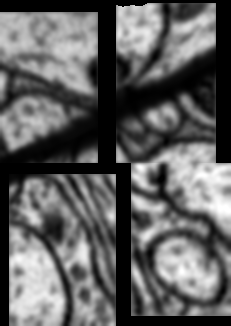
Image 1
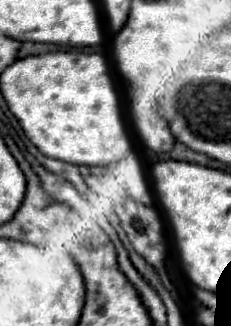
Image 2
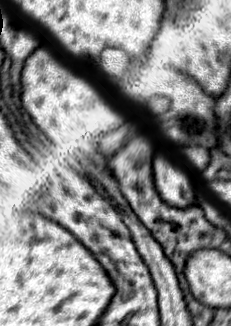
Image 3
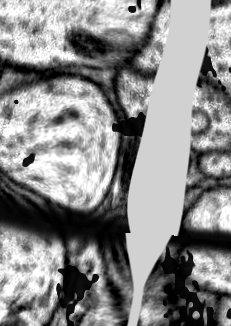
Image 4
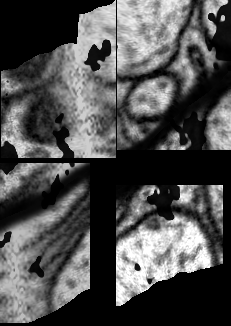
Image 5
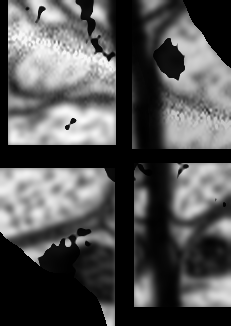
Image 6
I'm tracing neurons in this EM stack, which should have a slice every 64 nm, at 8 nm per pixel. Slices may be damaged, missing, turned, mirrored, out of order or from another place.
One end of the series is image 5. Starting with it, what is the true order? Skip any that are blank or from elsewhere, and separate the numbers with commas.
5, 3, 4, 1, 2, 6

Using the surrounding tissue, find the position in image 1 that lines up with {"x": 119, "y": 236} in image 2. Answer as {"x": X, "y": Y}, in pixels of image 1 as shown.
{"x": 90, "y": 227}

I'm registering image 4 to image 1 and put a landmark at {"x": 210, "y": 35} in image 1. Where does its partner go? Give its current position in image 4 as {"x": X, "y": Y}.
{"x": 225, "y": 28}

